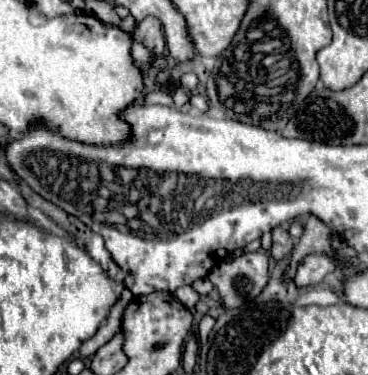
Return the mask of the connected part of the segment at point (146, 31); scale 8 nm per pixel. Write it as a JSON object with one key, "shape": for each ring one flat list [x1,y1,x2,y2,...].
{"shape":[[145,17,139,27,133,33,133,39,143,43,153,57,161,57,163,49,165,49,165,37,163,37,163,29,161,29,161,21,157,17]]}

